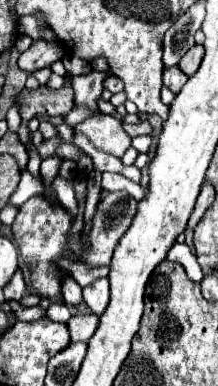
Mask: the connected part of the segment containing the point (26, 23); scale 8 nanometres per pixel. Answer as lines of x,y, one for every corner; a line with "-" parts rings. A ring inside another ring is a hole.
20,16
20,20
18,20
18,32
20,32
20,34
24,32
24,34
32,36
34,40
38,40
38,38
52,38
52,40
56,40
54,32
52,32
50,28
42,28
42,26
36,22
34,16

